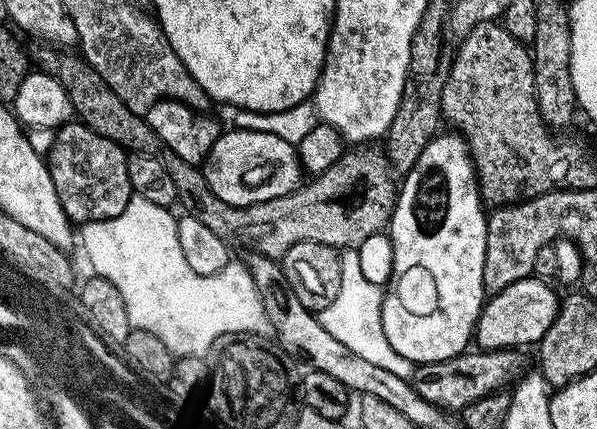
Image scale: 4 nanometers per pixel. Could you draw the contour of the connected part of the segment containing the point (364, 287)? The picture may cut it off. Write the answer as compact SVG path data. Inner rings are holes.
M348 250L342 256L344 269L342 270L342 286L338 298L329 308L319 313L321 325L326 328L344 346L348 346L354 354L361 358L366 358L369 362L374 362L377 366L382 366L385 370L390 370L399 378L409 379L414 371L411 360L402 358L390 342L386 342L386 330L382 330L382 302L384 292L381 285L374 282L366 282L366 277L362 274L362 266L358 266L358 254L355 250Z

